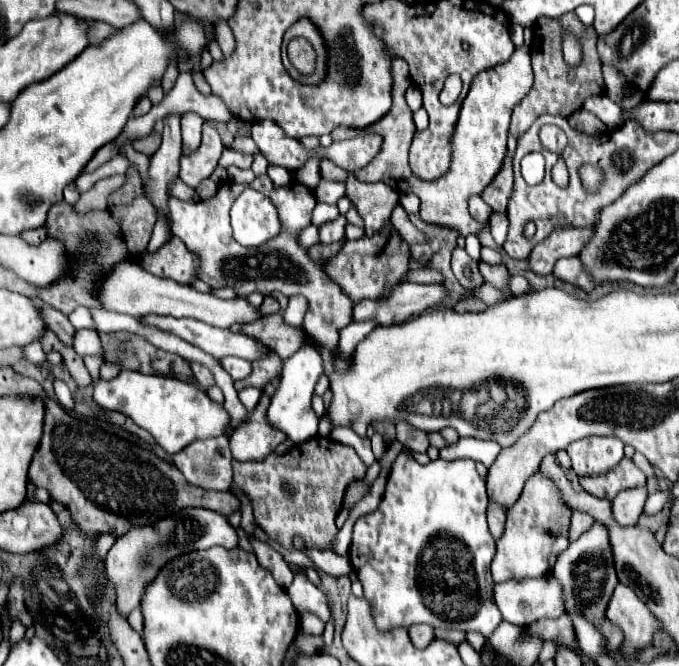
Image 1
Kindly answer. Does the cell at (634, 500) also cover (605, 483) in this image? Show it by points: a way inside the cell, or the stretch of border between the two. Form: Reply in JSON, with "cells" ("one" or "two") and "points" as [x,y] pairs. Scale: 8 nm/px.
{"cells":"two","points":[[611,501],[621,491],[632,490],[632,488],[639,488],[646,485]]}

